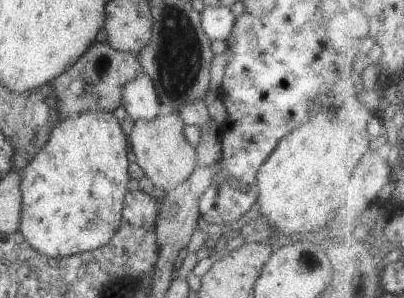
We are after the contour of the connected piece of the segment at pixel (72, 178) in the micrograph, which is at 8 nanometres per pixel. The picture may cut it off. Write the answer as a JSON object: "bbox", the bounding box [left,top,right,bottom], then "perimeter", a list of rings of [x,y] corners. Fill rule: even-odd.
{"bbox":[18,112,129,258],"perimeter":[[[83,112],[56,123],[45,145],[20,173],[22,210],[18,230],[23,239],[35,251],[52,258],[72,256],[105,245],[122,220],[122,201],[129,181],[128,151],[128,138],[112,113]]]}

